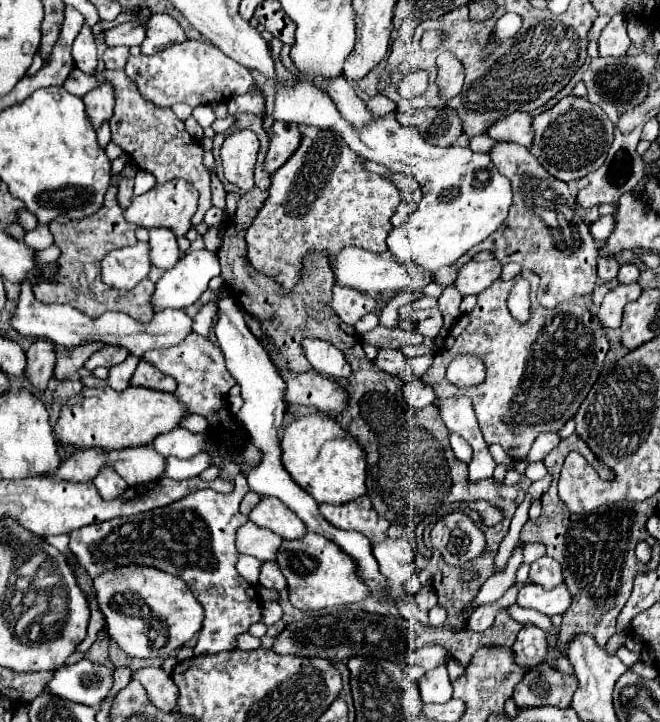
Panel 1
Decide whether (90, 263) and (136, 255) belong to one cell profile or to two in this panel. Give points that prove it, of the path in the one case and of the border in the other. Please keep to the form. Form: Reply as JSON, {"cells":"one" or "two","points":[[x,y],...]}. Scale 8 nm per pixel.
{"cells":"two","points":[[137,241],[135,246],[112,250],[102,260],[101,279],[106,286],[121,291],[131,290],[142,280],[148,279]]}

